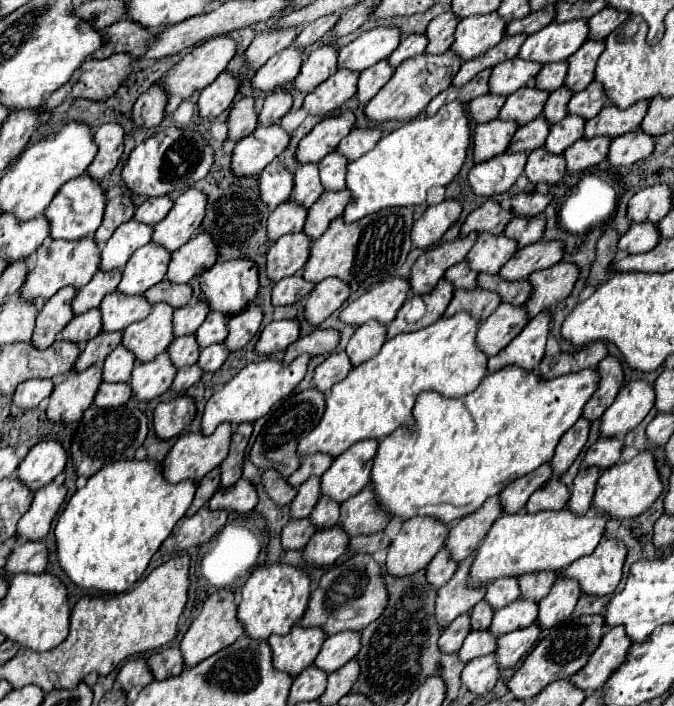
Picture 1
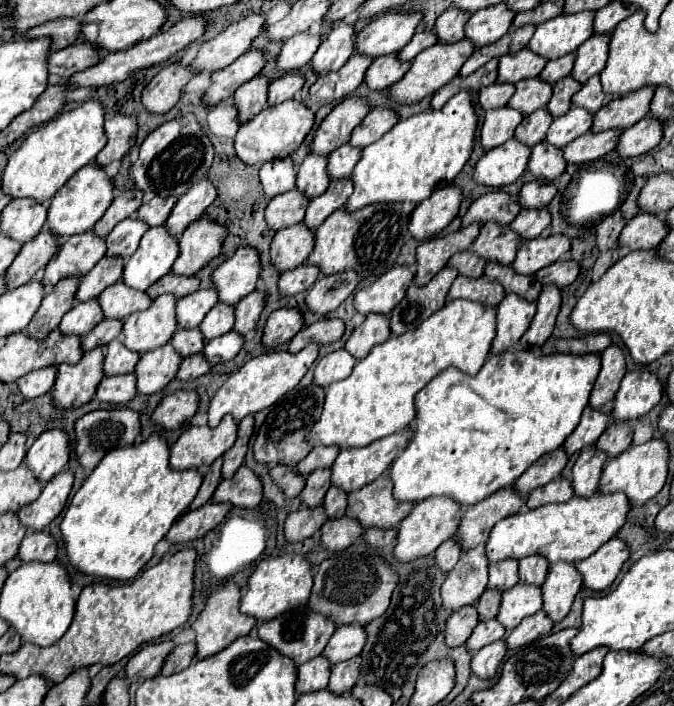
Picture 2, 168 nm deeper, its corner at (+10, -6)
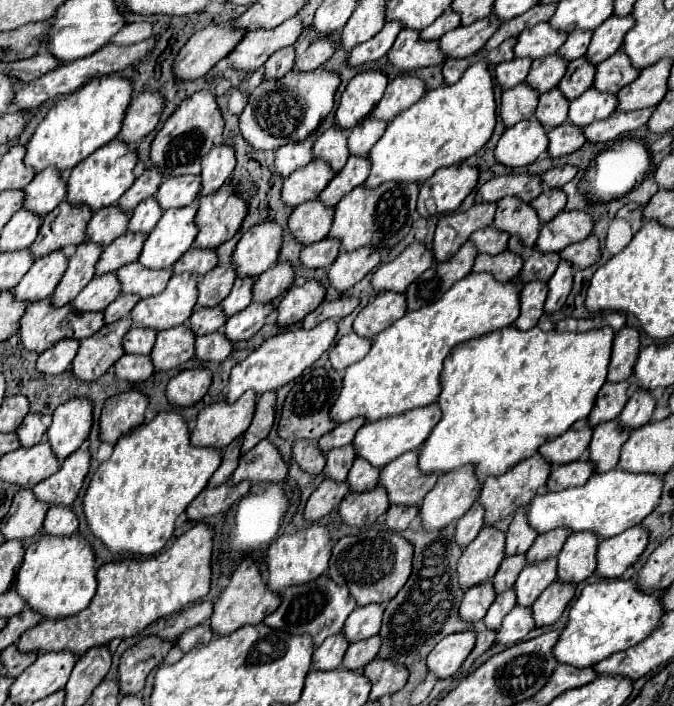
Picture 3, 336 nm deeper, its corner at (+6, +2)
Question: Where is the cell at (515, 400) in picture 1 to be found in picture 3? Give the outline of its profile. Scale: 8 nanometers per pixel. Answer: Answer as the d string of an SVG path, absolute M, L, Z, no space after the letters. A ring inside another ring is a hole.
M507 326L453 348L441 372L443 390L437 404L443 410L443 418L419 452L421 472L449 472L463 464L475 464L479 476L499 476L523 458L533 456L541 444L567 432L573 422L589 416L597 392L607 380L613 336L615 332L611 328L597 328L593 332L543 332L535 326L523 332Z

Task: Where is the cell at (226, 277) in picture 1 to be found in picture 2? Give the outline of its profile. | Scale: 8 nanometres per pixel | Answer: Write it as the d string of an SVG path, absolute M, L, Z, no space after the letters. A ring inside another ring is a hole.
M241 248L231 258L227 258L217 270L211 274L213 288L217 290L219 302L235 306L241 298L255 290L255 282L259 278L259 256L255 248Z

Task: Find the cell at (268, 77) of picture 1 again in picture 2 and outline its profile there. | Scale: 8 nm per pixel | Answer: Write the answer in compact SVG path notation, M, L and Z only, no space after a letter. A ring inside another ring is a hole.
M303 32L303 34L297 34L289 40L285 40L281 46L281 52L277 56L277 70L281 74L299 70L313 58L319 42L321 42L321 36L311 34L311 32Z

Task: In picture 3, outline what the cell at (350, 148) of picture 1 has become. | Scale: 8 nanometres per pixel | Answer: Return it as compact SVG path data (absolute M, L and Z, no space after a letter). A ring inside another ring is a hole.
M415 74L397 76L393 82L387 84L387 90L373 110L373 116L391 122L399 112L413 106L425 94L425 82Z

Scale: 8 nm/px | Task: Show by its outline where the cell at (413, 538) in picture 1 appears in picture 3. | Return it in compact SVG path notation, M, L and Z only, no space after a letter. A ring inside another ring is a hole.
M457 468L445 472L435 488L421 502L419 516L427 530L443 528L445 524L459 520L481 492L481 482L473 476L473 468Z

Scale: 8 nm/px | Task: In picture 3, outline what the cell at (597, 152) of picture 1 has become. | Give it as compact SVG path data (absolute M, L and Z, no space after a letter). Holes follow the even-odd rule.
M645 108L645 110L633 110L633 112L615 112L613 116L593 122L585 126L585 138L589 142L609 142L615 140L627 132L633 132L641 126L647 124L649 116L653 114L655 108Z

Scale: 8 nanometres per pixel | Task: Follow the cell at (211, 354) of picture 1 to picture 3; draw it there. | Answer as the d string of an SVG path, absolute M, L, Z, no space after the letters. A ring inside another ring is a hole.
M251 302L243 312L231 316L225 324L223 334L233 340L247 340L251 338L255 332L259 332L265 324L265 318L275 310L273 302Z

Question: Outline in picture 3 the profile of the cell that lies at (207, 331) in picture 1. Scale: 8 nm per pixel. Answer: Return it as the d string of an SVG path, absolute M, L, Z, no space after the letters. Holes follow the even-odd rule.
M237 278L233 284L231 294L227 296L225 302L221 302L221 308L227 316L233 316L241 310L245 310L251 300L253 300L253 288L251 284L255 284L255 278Z

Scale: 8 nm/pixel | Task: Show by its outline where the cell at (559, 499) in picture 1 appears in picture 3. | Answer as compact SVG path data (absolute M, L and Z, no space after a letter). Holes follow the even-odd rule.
M587 458L555 466L547 480L547 488L551 492L557 492L557 490L571 488L571 486L581 486L581 484L585 484L585 480L589 480L589 476L593 472L595 472L595 464Z

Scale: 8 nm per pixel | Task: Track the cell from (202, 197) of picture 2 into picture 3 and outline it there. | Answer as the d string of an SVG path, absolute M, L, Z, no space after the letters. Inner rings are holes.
M217 144L215 148L209 150L209 154L203 160L203 188L201 188L201 196L215 192L217 188L221 188L225 184L225 180L231 178L233 168L235 168L235 150L229 144Z

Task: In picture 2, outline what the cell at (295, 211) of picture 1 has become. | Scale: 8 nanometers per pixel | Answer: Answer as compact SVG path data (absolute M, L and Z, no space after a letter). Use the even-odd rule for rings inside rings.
M297 190L285 192L285 194L269 200L269 204L265 208L265 220L267 220L269 228L275 232L281 228L299 224L305 216L307 204L309 204L309 200L305 196L301 196Z

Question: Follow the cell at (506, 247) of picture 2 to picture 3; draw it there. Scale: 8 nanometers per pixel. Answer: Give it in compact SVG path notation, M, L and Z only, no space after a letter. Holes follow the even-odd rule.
M505 196L497 202L497 214L495 214L495 228L513 234L519 234L523 244L535 246L535 240L539 236L541 220L535 212L535 208L521 198Z

